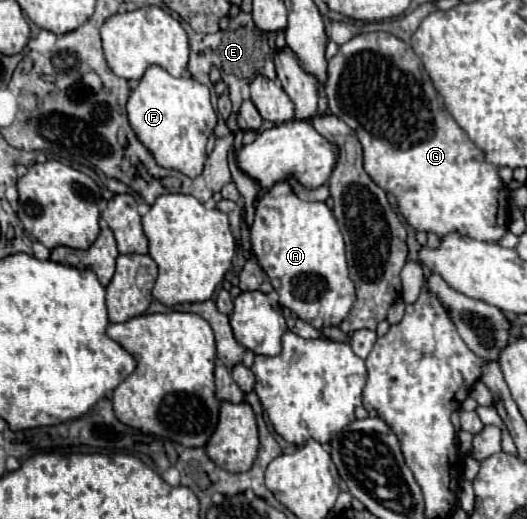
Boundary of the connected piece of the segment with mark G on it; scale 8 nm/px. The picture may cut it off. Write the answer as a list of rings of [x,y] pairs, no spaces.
[[[371,32],[351,38],[339,46],[339,52],[329,60],[325,92],[329,98],[329,112],[341,118],[357,134],[363,146],[365,172],[391,192],[397,200],[401,216],[415,230],[435,232],[445,236],[459,232],[483,242],[499,242],[507,232],[509,196],[507,186],[499,178],[499,168],[485,162],[483,152],[469,140],[455,118],[443,106],[443,98],[433,88],[421,58],[403,40],[389,32]]]

